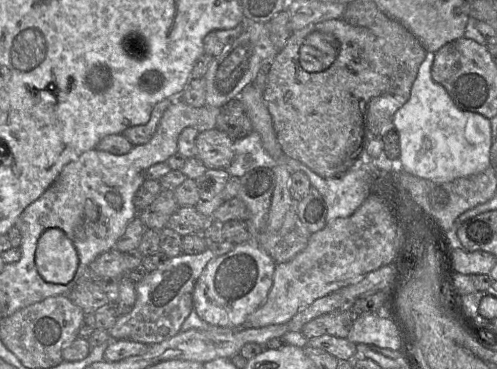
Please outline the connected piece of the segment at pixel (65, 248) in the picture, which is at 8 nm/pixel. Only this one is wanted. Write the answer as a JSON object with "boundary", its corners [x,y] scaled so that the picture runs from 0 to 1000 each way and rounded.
{"boundary":[[[101,618],[76,648],[70,715],[89,762],[131,772],[151,751],[159,694],[147,656],[125,623]]]}

